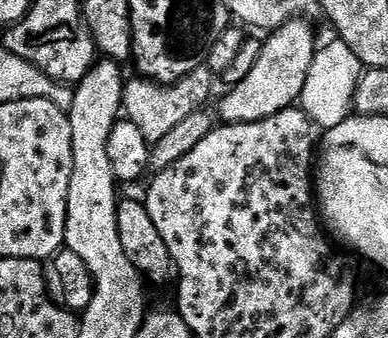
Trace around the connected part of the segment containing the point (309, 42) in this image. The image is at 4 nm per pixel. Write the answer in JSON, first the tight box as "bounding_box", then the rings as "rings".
{"bounding_box":[215,19,319,124],"rings":[[[294,19],[272,30],[266,36],[269,38],[264,38],[259,59],[255,59],[255,67],[251,67],[247,79],[232,86],[215,108],[216,116],[224,124],[262,121],[271,115],[279,115],[279,111],[294,108],[300,102],[303,83],[307,83],[307,71],[311,71],[313,56],[319,48],[319,41],[313,38],[313,29],[308,24],[312,25],[308,20]]]}

